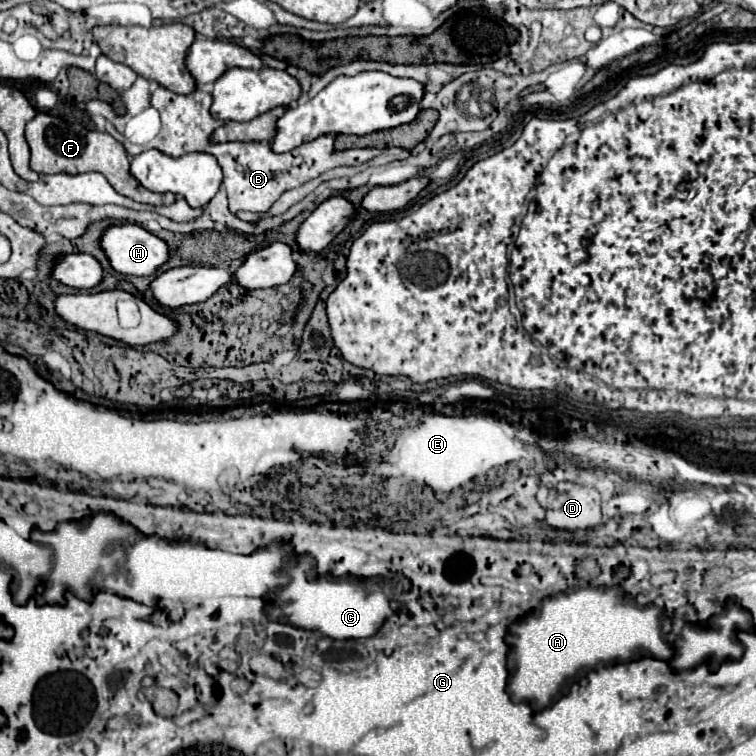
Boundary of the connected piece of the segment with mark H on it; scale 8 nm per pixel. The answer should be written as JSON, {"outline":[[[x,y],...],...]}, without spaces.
{"outline":[[[131,223],[107,229],[107,233],[101,237],[101,249],[105,251],[111,267],[125,275],[153,275],[161,265],[169,261],[169,251],[171,251],[165,239],[149,233],[141,225],[131,225]]]}

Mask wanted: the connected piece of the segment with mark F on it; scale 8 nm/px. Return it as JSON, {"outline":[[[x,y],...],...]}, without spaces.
{"outline":[[[37,113],[25,129],[27,143],[31,147],[31,169],[47,175],[47,173],[85,173],[85,171],[99,171],[107,177],[113,189],[129,199],[149,205],[171,205],[175,201],[173,193],[153,193],[143,189],[129,171],[129,159],[125,147],[115,141],[107,131],[89,131],[79,123],[67,123],[61,117],[53,117],[49,113]]]}

